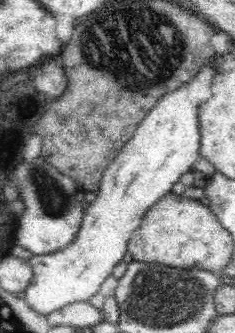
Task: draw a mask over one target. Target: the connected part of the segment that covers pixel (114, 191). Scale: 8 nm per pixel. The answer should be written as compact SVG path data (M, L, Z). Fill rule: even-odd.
M215 53L210 63L199 70L190 84L185 84L175 91L167 92L143 118L131 139L123 146L123 149L102 174L100 190L96 199L83 212L78 233L67 245L67 248L39 256L29 255L27 261L32 270L31 279L23 292L25 294L24 301L29 305L31 311L46 317L46 315L67 305L89 303L93 296L100 293L107 277L112 275L115 267L118 267L124 256L127 255L132 234L140 227L147 210L167 192L170 192L173 184L180 181L180 177L184 173L193 170L194 163L200 156L197 105L201 101L205 101L207 97L211 97L211 83L213 83L213 77L216 76L211 64L213 64L216 55Z

